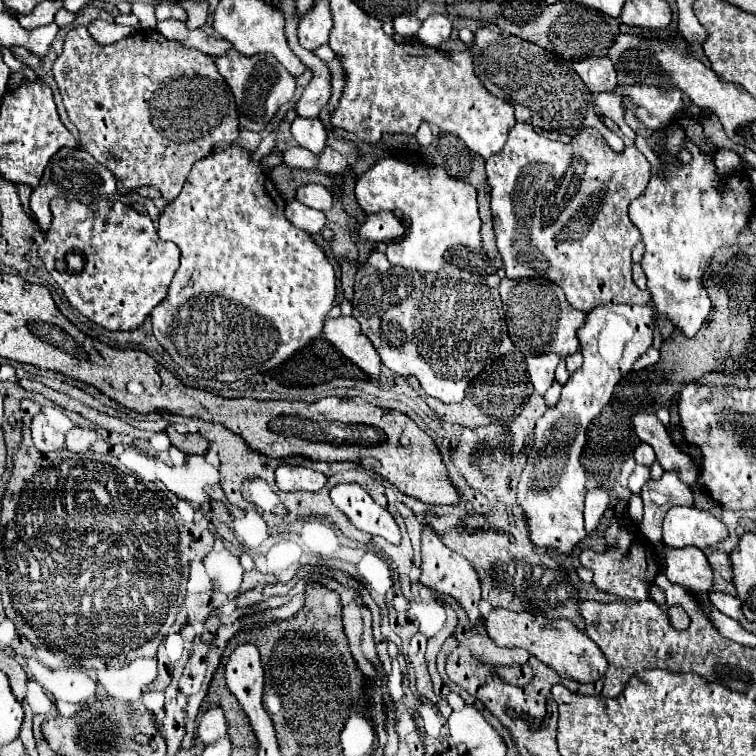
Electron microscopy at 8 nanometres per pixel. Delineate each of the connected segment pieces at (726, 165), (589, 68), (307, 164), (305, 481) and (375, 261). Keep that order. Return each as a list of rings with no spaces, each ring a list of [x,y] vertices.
[[[718,149],[716,157],[714,157],[714,163],[716,163],[716,169],[718,169],[722,175],[730,175],[730,173],[734,173],[734,171],[742,171],[742,159],[740,159],[740,155],[736,155],[734,151]]]
[[[588,57],[574,63],[574,71],[592,93],[616,89],[616,71],[608,57]]]
[[[292,147],[288,151],[282,152],[285,165],[299,167],[300,169],[315,169],[316,154],[303,147]]]
[[[280,463],[276,467],[276,485],[282,491],[320,491],[326,483],[326,475],[300,465]]]
[[[374,251],[374,253],[368,257],[368,263],[370,263],[372,267],[376,267],[378,271],[386,271],[386,269],[390,267],[390,263],[388,263],[386,255],[384,255],[384,253],[380,253],[380,251]]]

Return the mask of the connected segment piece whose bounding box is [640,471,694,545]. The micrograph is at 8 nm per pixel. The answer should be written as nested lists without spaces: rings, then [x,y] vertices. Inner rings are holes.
[[[666,471],[658,481],[648,481],[640,495],[644,501],[644,519],[640,531],[648,541],[654,541],[656,545],[662,543],[662,523],[666,511],[674,505],[694,505],[692,489],[682,483],[676,473],[670,471]]]

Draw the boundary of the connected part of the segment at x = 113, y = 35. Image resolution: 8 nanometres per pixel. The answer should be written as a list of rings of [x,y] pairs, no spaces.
[[[92,21],[88,25],[88,33],[94,37],[94,41],[98,41],[100,45],[108,45],[108,43],[116,43],[128,35],[132,35],[136,29],[132,27],[124,27],[124,25],[116,25],[116,23],[106,23],[106,21]]]

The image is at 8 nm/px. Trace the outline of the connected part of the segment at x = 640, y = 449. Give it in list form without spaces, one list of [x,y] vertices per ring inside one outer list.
[[[640,443],[640,445],[634,449],[634,459],[636,459],[636,463],[640,463],[640,465],[652,465],[652,463],[656,461],[654,449],[648,447],[646,443]]]

